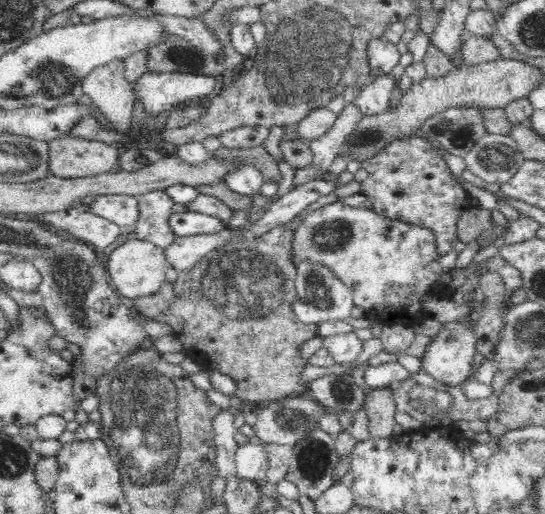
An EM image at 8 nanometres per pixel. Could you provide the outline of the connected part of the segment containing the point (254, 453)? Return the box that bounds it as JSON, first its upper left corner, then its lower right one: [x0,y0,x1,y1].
[235,442,268,485]

